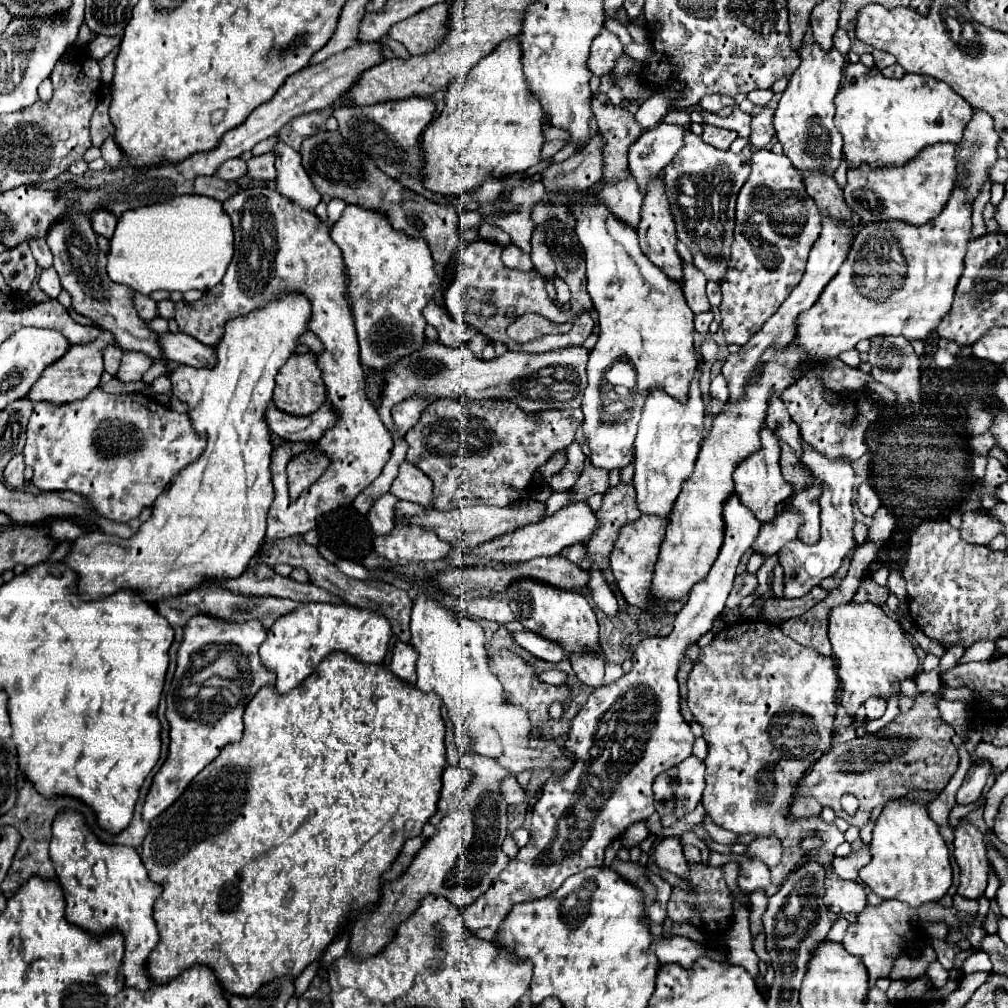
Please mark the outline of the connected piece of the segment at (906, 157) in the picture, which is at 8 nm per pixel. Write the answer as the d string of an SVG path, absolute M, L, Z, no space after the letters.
M862 63L848 65L844 71L842 87L836 95L836 127L844 137L844 155L848 159L848 169L858 165L870 167L900 167L910 163L924 147L934 143L960 143L964 127L972 119L974 111L958 93L954 93L946 83L906 73L902 79L886 79L878 69L868 69Z

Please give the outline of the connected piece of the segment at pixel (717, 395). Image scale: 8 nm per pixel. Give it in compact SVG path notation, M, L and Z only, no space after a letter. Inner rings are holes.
M718 375L718 377L714 377L714 379L712 379L712 383L710 383L710 393L712 393L712 397L714 397L714 399L718 399L718 401L722 401L722 403L726 403L726 401L728 401L730 391L728 391L726 379L724 379L722 375Z

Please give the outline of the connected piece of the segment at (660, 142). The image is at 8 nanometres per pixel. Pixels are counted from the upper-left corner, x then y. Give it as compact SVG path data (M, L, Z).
M658 123L632 143L628 151L628 169L642 195L646 195L648 183L658 179L662 167L666 167L682 147L682 131L686 131L686 127Z

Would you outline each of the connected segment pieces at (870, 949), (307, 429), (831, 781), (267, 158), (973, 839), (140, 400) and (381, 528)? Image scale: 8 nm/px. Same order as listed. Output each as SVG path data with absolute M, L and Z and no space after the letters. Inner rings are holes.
M882 901L882 905L872 907L868 905L860 915L858 921L852 923L844 935L844 949L850 955L856 955L862 959L862 963L868 969L868 977L870 977L870 987L876 985L876 979L880 977L888 977L892 963L896 959L898 953L910 951L910 943L914 939L922 939L924 933L920 933L918 925L922 921L946 921L948 927L958 927L962 923L956 921L956 911L954 907L942 907L938 903L930 903L930 905L922 905L918 909L910 909L908 905L902 905L900 901Z
M268 403L264 419L270 431L286 441L316 441L326 429L330 429L330 425L334 425L336 415L330 407L326 407L326 403L308 417L294 417L282 413L274 407L274 403Z
M942 689L938 693L920 693L912 711L898 715L892 723L882 727L882 731L842 745L834 745L820 757L814 769L806 773L794 795L812 795L824 807L832 807L838 817L862 829L868 823L872 809L886 801L900 799L914 789L940 793L948 785L960 763L958 747L952 745L956 731L952 725L942 721L938 713L940 699L944 699ZM844 793L858 797L860 809L856 811L856 815L848 815L840 807L840 797Z
M272 151L252 157L248 161L248 175L254 177L256 181L274 181L274 177L276 177L274 161L276 161L276 155Z
M962 823L954 829L954 857L960 867L956 893L966 899L980 899L988 885L990 861L986 857L982 833L974 825Z
M96 387L88 397L60 407L36 403L28 421L24 463L34 469L32 483L40 493L74 491L82 495L98 517L128 523L144 507L152 507L164 487L206 449L206 437L198 435L186 413L176 413L144 393L110 395Z
M392 493L382 495L374 507L368 513L368 523L372 527L372 535L374 537L386 537L386 533L390 535L390 531L394 528L394 505L396 505L396 497Z

